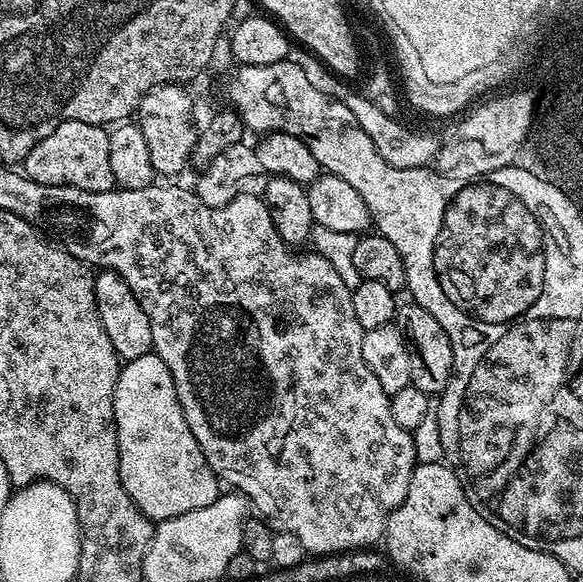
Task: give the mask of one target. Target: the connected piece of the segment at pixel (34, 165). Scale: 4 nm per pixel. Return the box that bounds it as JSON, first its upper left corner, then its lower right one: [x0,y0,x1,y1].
[22,122,116,192]

